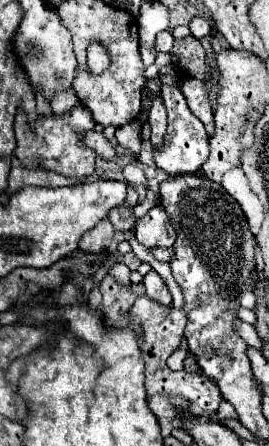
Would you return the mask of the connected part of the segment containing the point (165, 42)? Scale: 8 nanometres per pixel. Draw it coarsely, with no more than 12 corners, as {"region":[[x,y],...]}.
{"region":[[165,30],[155,40],[158,52],[170,53],[173,35]]}

